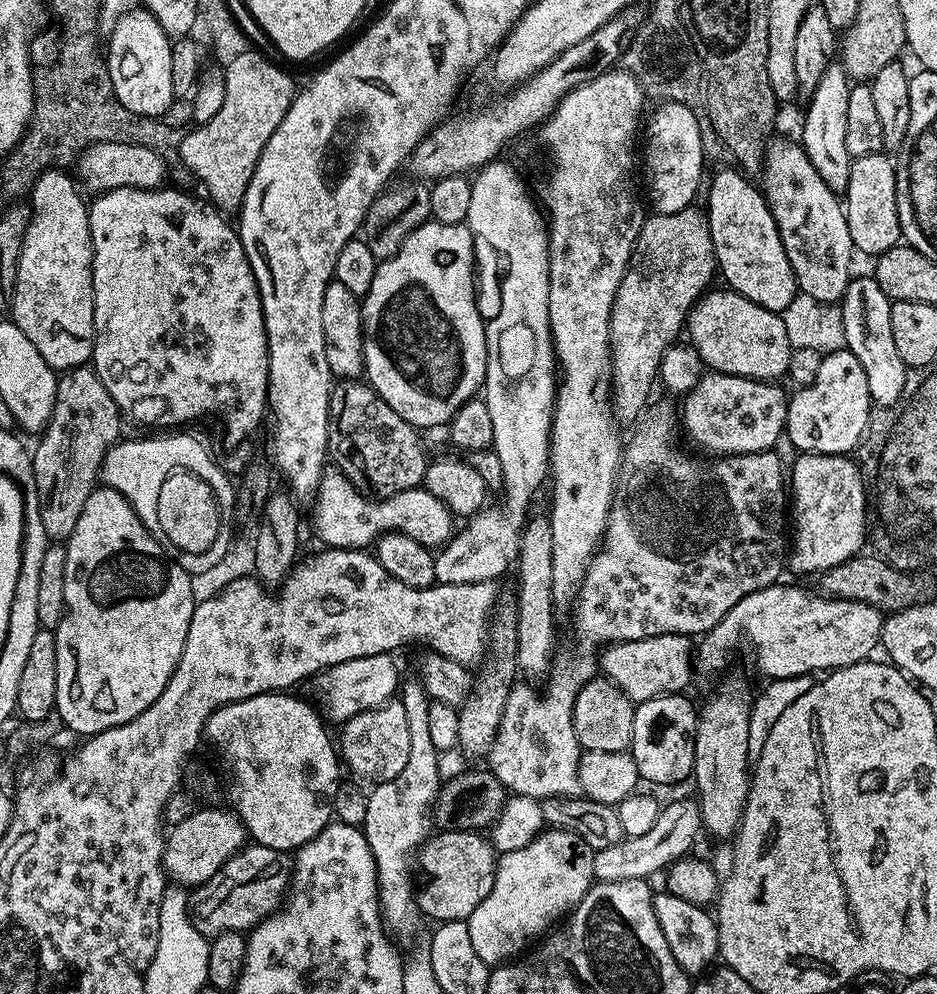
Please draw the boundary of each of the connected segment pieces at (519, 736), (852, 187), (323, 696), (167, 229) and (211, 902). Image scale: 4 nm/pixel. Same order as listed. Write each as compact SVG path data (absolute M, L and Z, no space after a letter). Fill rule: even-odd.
M652 412L639 421L640 429L632 441L625 443L622 448L620 461L620 473L616 476L616 494L612 498L612 509L608 515L608 523L604 529L602 543L598 551L592 557L590 566L584 575L584 581L578 593L580 609L576 612L576 644L580 647L581 656L572 656L569 660L557 659L550 669L548 680L548 693L539 696L528 684L513 683L508 691L506 706L502 710L502 718L498 726L496 740L486 757L487 767L502 782L502 786L509 793L518 796L529 796L535 800L552 800L556 796L571 798L581 795L580 779L578 778L578 762L580 761L581 747L574 730L574 702L586 682L594 679L598 672L598 660L591 656L591 652L603 649L605 646L621 644L623 640L637 640L638 638L654 638L658 634L682 634L689 638L703 637L710 631L746 594L754 594L766 586L777 583L781 579L780 571L786 568L786 534L784 538L784 520L786 524L786 468L780 465L780 460L775 451L767 452L741 452L727 458L704 458L708 460L695 460L692 456L680 452L676 444L676 428L678 432L678 420L668 412Z
M879 152L878 154L866 154L866 158L858 158L852 161L850 170L850 182L842 193L842 203L846 222L850 226L850 238L852 247L857 253L865 252L869 258L881 256L886 250L890 250L895 244L901 243L900 223L898 222L898 194L896 193L897 165L892 164L893 157Z
M386 652L366 658L350 658L350 662L334 664L319 673L314 683L320 687L320 700L328 707L329 714L337 722L343 722L354 714L374 710L393 699L401 687L402 676L392 659Z
M161 186L159 188L115 188L109 192L99 193L95 197L96 201L91 201L88 209L88 225L90 226L90 238L92 239L92 285L94 286L94 330L96 331L96 341L92 347L91 363L106 390L114 398L114 402L120 408L121 413L133 416L140 424L156 424L156 428L163 430L168 424L168 420L188 420L188 416L196 416L196 412L222 411L225 420L228 420L228 430L231 437L243 436L249 433L249 429L259 425L258 416L254 412L256 404L254 400L260 402L268 399L268 339L266 338L266 326L264 325L264 315L262 314L262 302L260 301L260 291L256 285L254 274L250 270L250 262L242 250L240 233L235 227L232 228L223 220L221 213L217 211L211 203L203 199L195 200L194 197L188 196L187 191L177 190L175 187Z
M255 842L235 852L209 880L190 896L190 915L194 926L209 938L223 932L243 932L271 916L285 899L292 879L293 857L287 852L268 849Z

